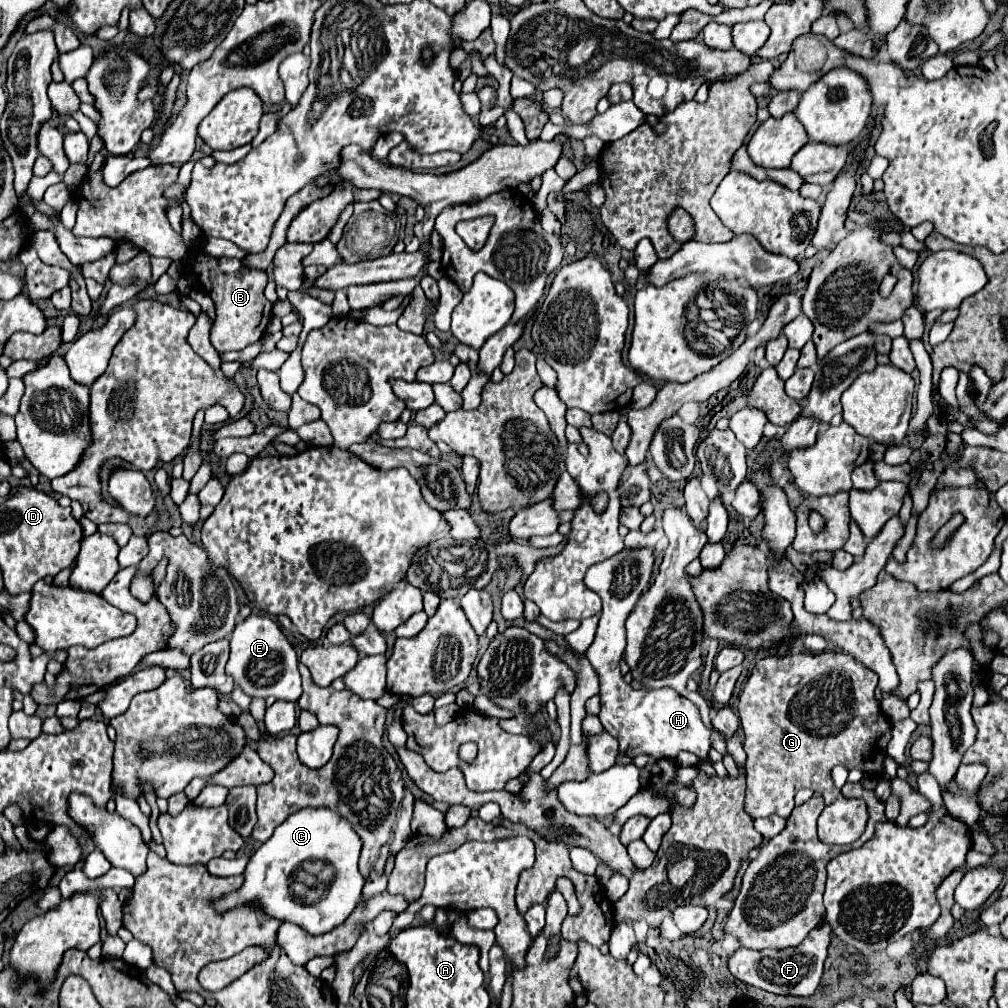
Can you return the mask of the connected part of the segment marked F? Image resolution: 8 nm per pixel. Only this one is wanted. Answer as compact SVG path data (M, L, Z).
M821 923L815 927L815 931L808 933L803 943L795 949L763 949L753 951L741 947L735 951L729 959L729 971L743 983L765 989L775 995L797 995L797 997L809 997L815 993L821 975L823 975L823 963L827 957L827 947L831 941L831 927L827 923Z

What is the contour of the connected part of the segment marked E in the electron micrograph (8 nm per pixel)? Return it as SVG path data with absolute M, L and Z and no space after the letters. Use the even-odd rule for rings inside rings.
M249 615L245 621L237 623L231 635L231 657L227 663L227 675L231 675L249 697L297 701L301 695L301 675L297 665L299 661L295 649L283 635L277 621L273 621L269 615Z

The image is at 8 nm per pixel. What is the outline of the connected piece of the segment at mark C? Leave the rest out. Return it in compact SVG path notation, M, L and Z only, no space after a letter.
M313 807L313 809L299 809L293 815L289 815L271 835L267 843L263 843L251 857L243 877L245 883L239 891L225 895L223 899L217 899L215 909L227 911L231 907L237 907L239 903L259 903L263 911L275 919L291 921L309 931L311 935L321 935L331 929L335 929L339 923L351 915L355 909L355 903L361 897L361 889L365 885L363 875L359 873L357 861L361 853L361 839L355 833L353 825L341 817L337 811L331 811L327 807Z

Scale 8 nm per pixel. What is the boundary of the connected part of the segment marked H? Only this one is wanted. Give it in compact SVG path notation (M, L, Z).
M623 549L613 557L593 565L585 575L585 585L595 591L603 601L603 611L597 627L593 645L587 651L587 659L601 681L601 713L599 719L607 733L615 735L621 747L621 755L641 755L649 753L657 759L671 757L677 759L681 751L691 751L697 757L707 757L711 749L711 729L703 725L699 709L679 695L675 689L651 689L635 691L621 675L619 659L627 645L625 639L625 619L633 611L641 593L649 587L653 575L655 555L653 549Z

